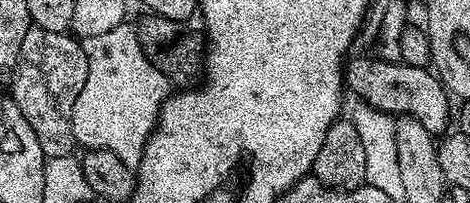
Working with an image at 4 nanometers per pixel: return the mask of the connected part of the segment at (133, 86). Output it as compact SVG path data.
M123 23L104 31L104 35L85 38L82 50L88 59L88 79L84 79L76 107L72 107L75 142L83 150L112 151L124 163L137 167L146 141L158 124L158 112L171 96L172 82L144 55L133 24Z

